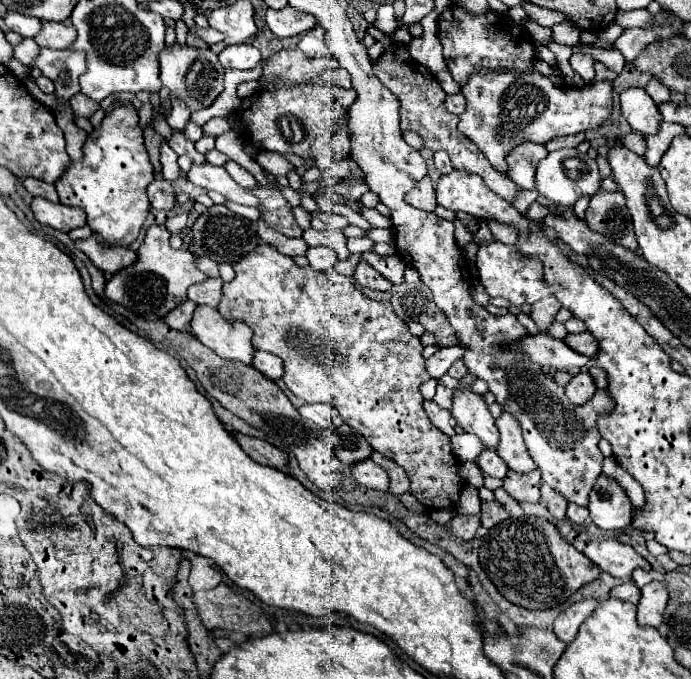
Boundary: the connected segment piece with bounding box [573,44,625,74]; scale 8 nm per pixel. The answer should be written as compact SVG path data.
M579 44L579 46L573 46L573 54L589 54L597 60L601 60L603 64L607 64L615 74L619 74L625 66L625 58L619 50L603 50L603 48L595 48L591 44Z

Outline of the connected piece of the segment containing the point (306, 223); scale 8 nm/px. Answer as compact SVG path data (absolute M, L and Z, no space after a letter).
M300 206L292 208L292 210L293 210L293 215L295 216L295 220L300 226L300 228L302 230L309 229L311 223L311 214Z

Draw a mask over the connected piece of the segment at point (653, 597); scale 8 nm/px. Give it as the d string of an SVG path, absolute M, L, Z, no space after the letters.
M649 582L641 588L641 598L637 604L637 622L641 626L657 628L663 622L663 612L667 606L669 594L663 582Z

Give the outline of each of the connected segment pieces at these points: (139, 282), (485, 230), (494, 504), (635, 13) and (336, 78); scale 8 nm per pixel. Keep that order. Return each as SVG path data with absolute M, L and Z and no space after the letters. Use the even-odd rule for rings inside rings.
M151 226L137 250L135 264L121 268L107 280L105 296L145 320L163 320L175 306L187 300L187 288L195 282L203 282L207 276L193 264L193 254L189 250L171 248L169 236L165 226Z
M484 219L482 223L480 224L480 229L476 235L474 235L474 242L478 245L481 245L483 243L489 243L494 241L493 235L488 227L488 220Z
M491 500L491 502L481 502L481 524L485 528L493 528L495 524L507 520L509 514L507 510L497 502L497 500Z
M646 8L636 9L630 12L618 11L615 23L621 26L623 29L639 27L646 28L652 22L653 16Z
M342 68L323 72L323 74L321 74L321 80L323 80L323 82L327 82L327 84L335 84L345 89L352 88L350 75Z

